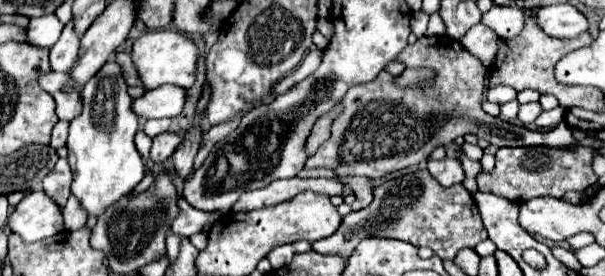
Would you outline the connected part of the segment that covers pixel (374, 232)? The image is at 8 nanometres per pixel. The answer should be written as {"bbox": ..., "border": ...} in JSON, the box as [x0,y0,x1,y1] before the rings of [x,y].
{"bbox":[313,169,487,259],"border":[[[427,169],[407,173],[375,187],[373,203],[363,211],[345,215],[341,229],[337,229],[333,237],[313,243],[313,251],[325,255],[341,255],[347,259],[361,239],[379,235],[387,239],[401,239],[415,247],[431,247],[433,253],[441,259],[453,259],[459,249],[475,247],[479,241],[487,239],[473,195],[471,199],[469,195],[471,193],[463,187],[463,183],[451,187],[439,185]]]}

